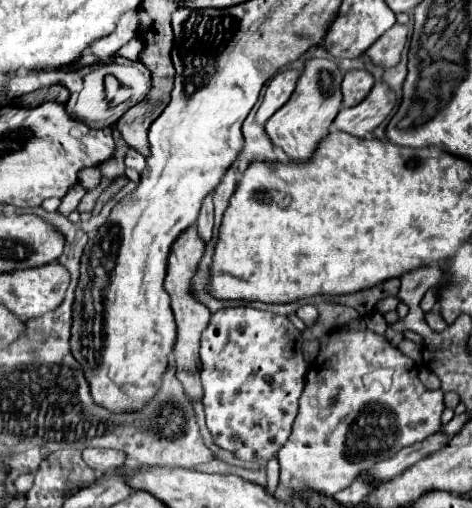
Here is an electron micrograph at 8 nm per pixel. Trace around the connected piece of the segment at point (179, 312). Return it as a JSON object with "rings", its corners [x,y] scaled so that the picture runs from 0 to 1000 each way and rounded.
{"rings":[[[403,447],[398,455],[390,455],[390,463],[381,463],[381,470],[373,470],[373,478],[364,482],[364,502],[356,510],[356,541],[347,553],[347,565],[356,573],[356,581],[364,585],[364,612],[369,612],[369,628],[373,628],[373,644],[377,644],[377,659],[373,659],[373,679],[369,679],[369,719],[373,719],[373,738],[386,750],[390,766],[398,770],[398,781],[424,785],[428,781],[428,754],[424,754],[424,659],[441,640],[445,628],[445,612],[436,600],[428,600],[411,581],[407,581],[407,545],[415,541],[419,518],[432,502],[432,478],[424,478],[424,467],[415,463],[415,447]]]}

